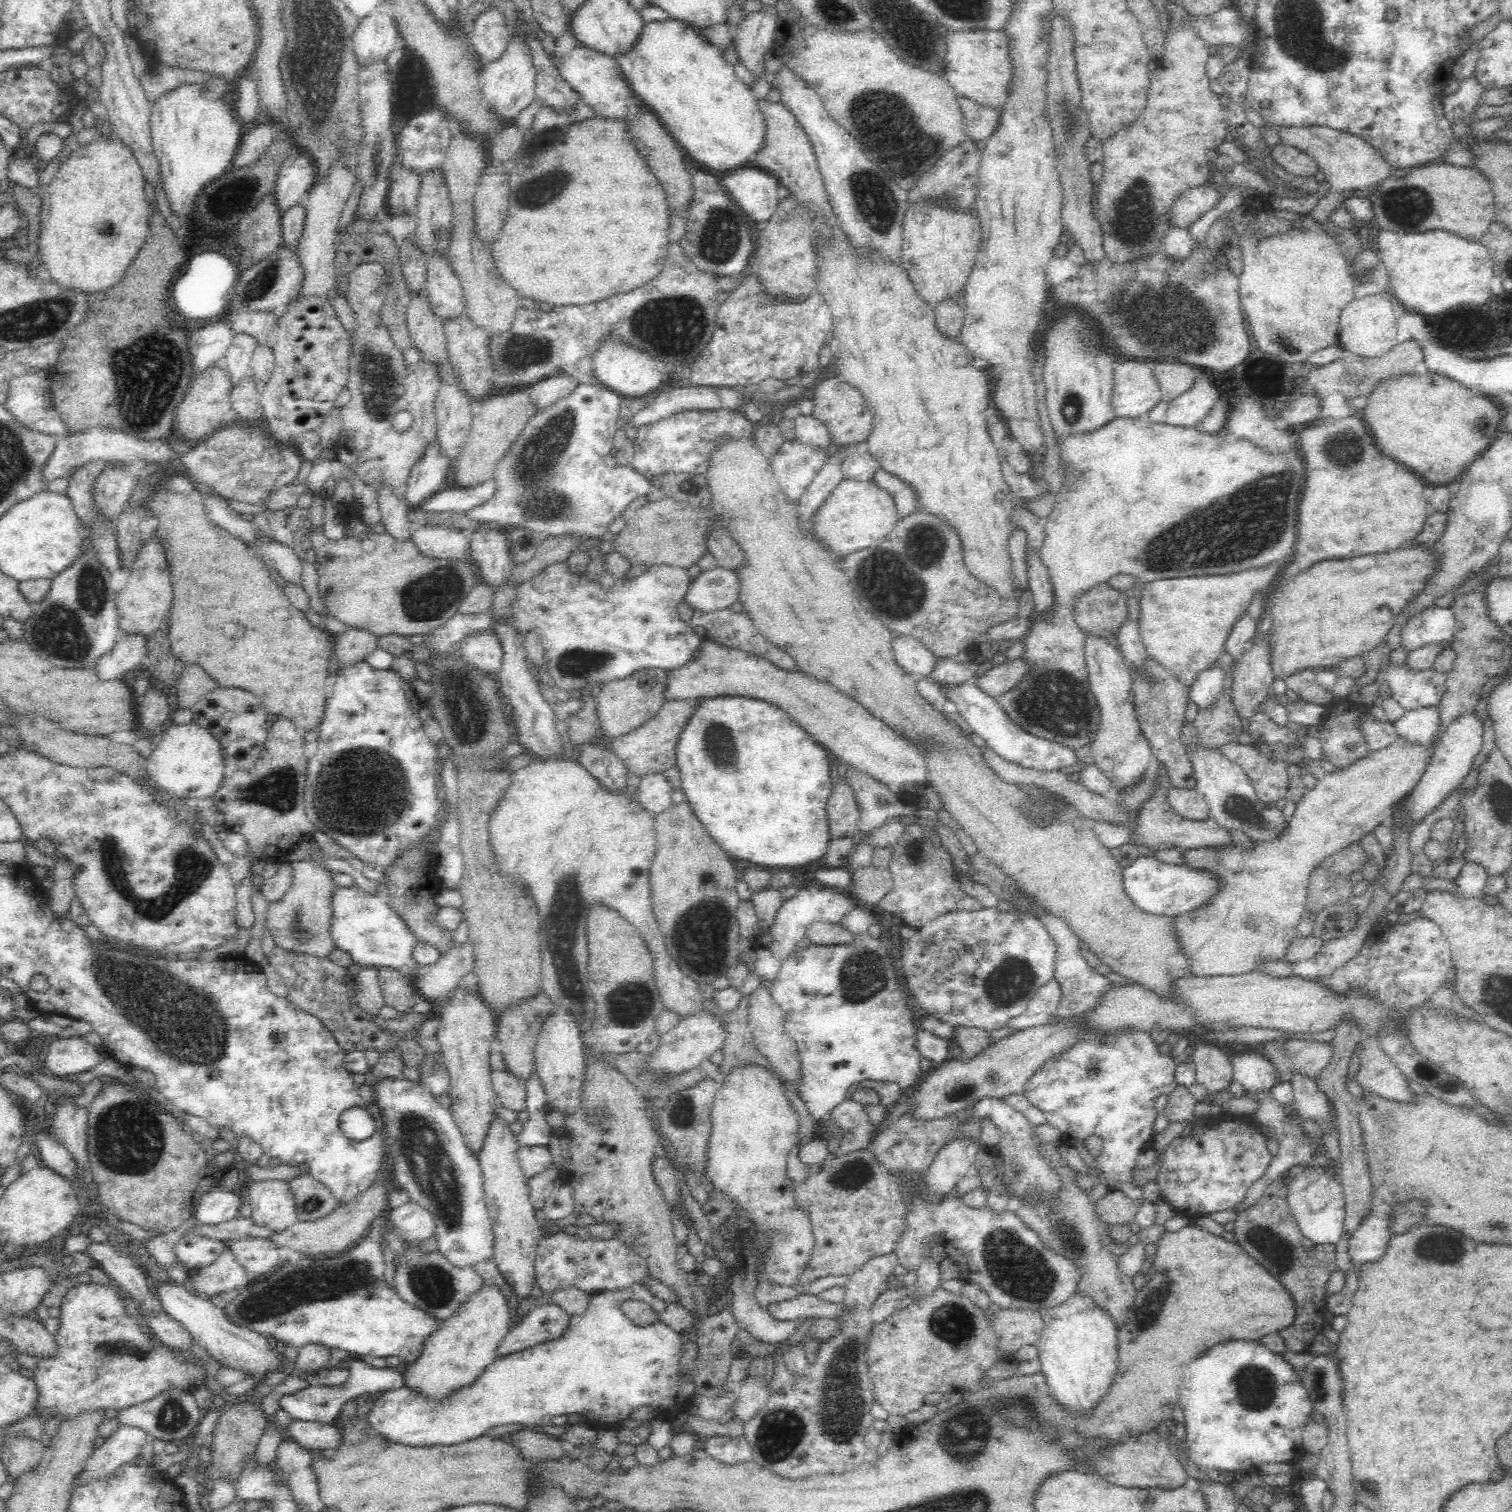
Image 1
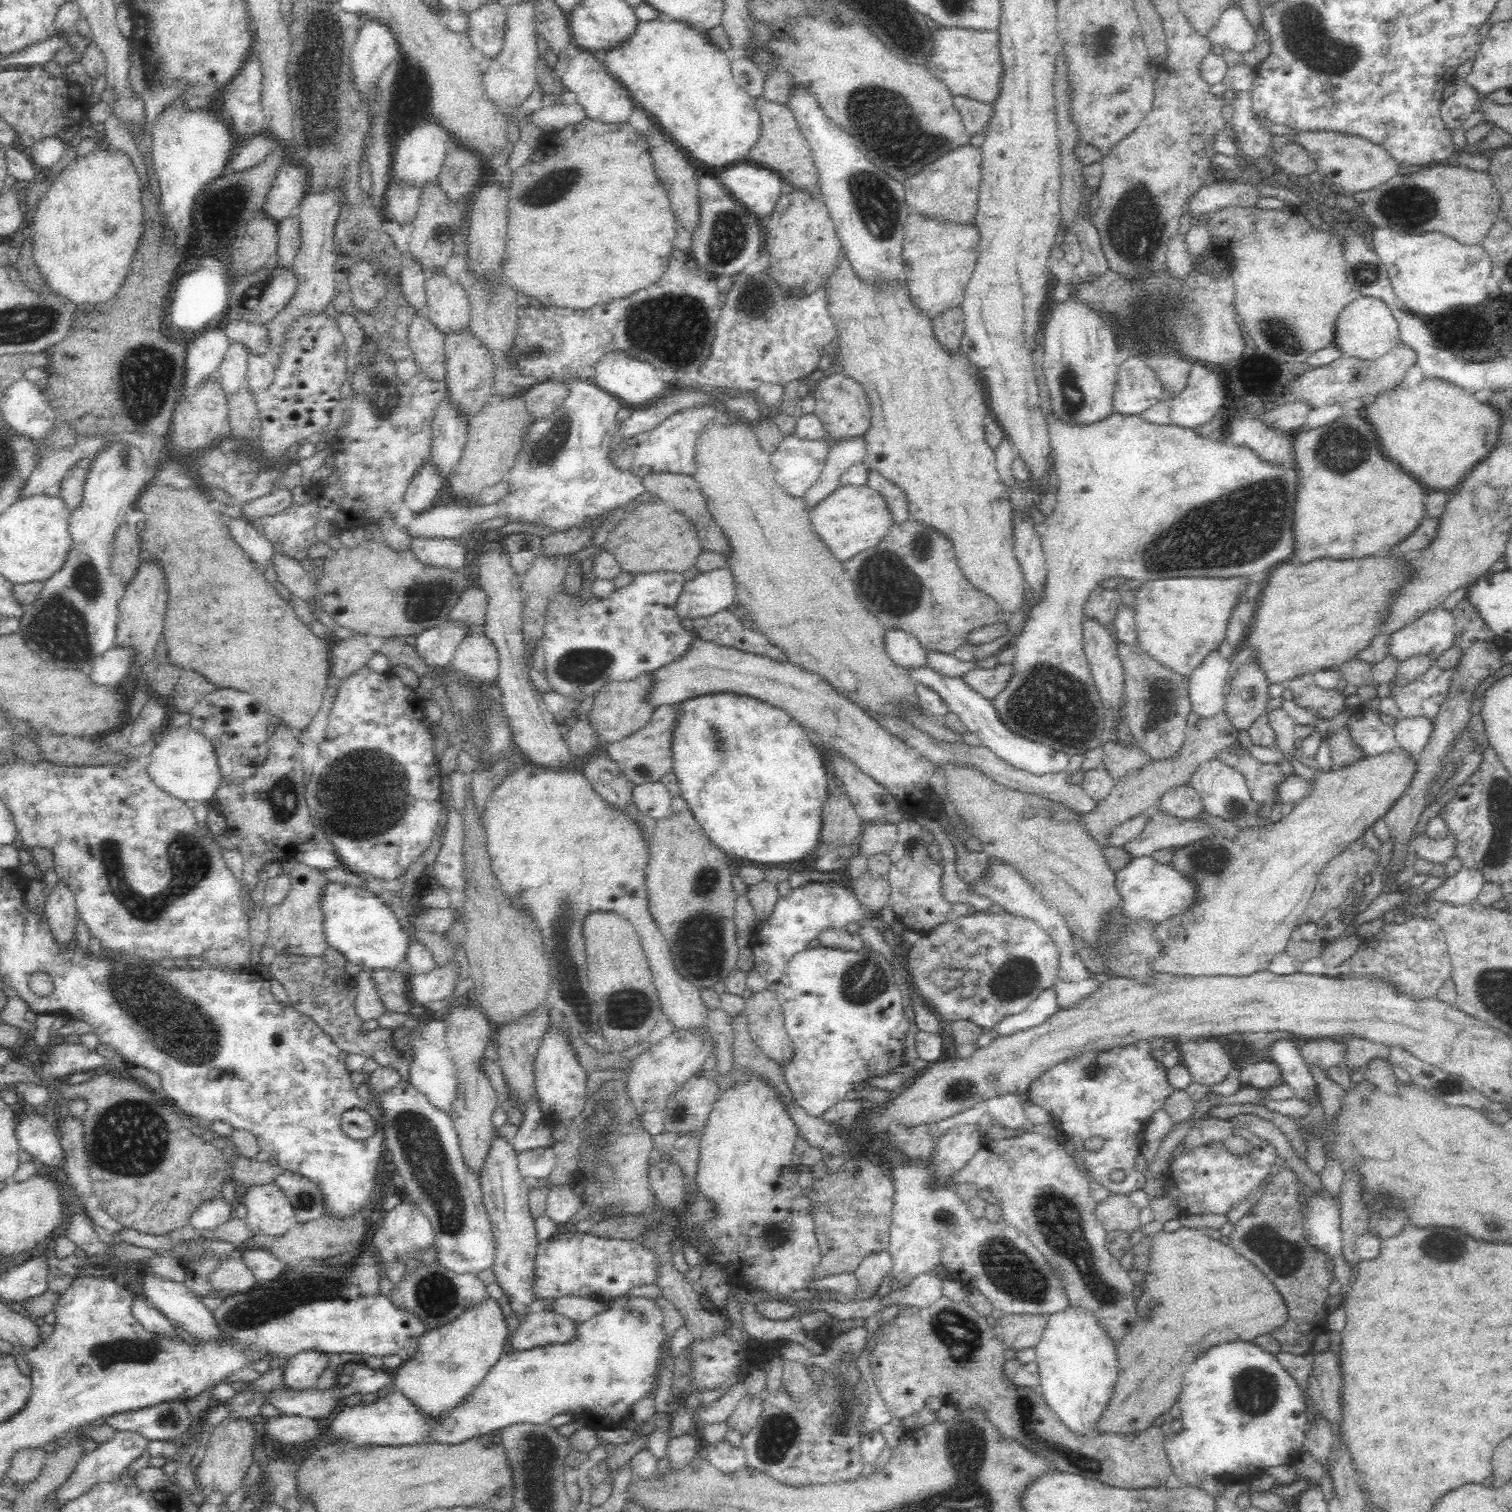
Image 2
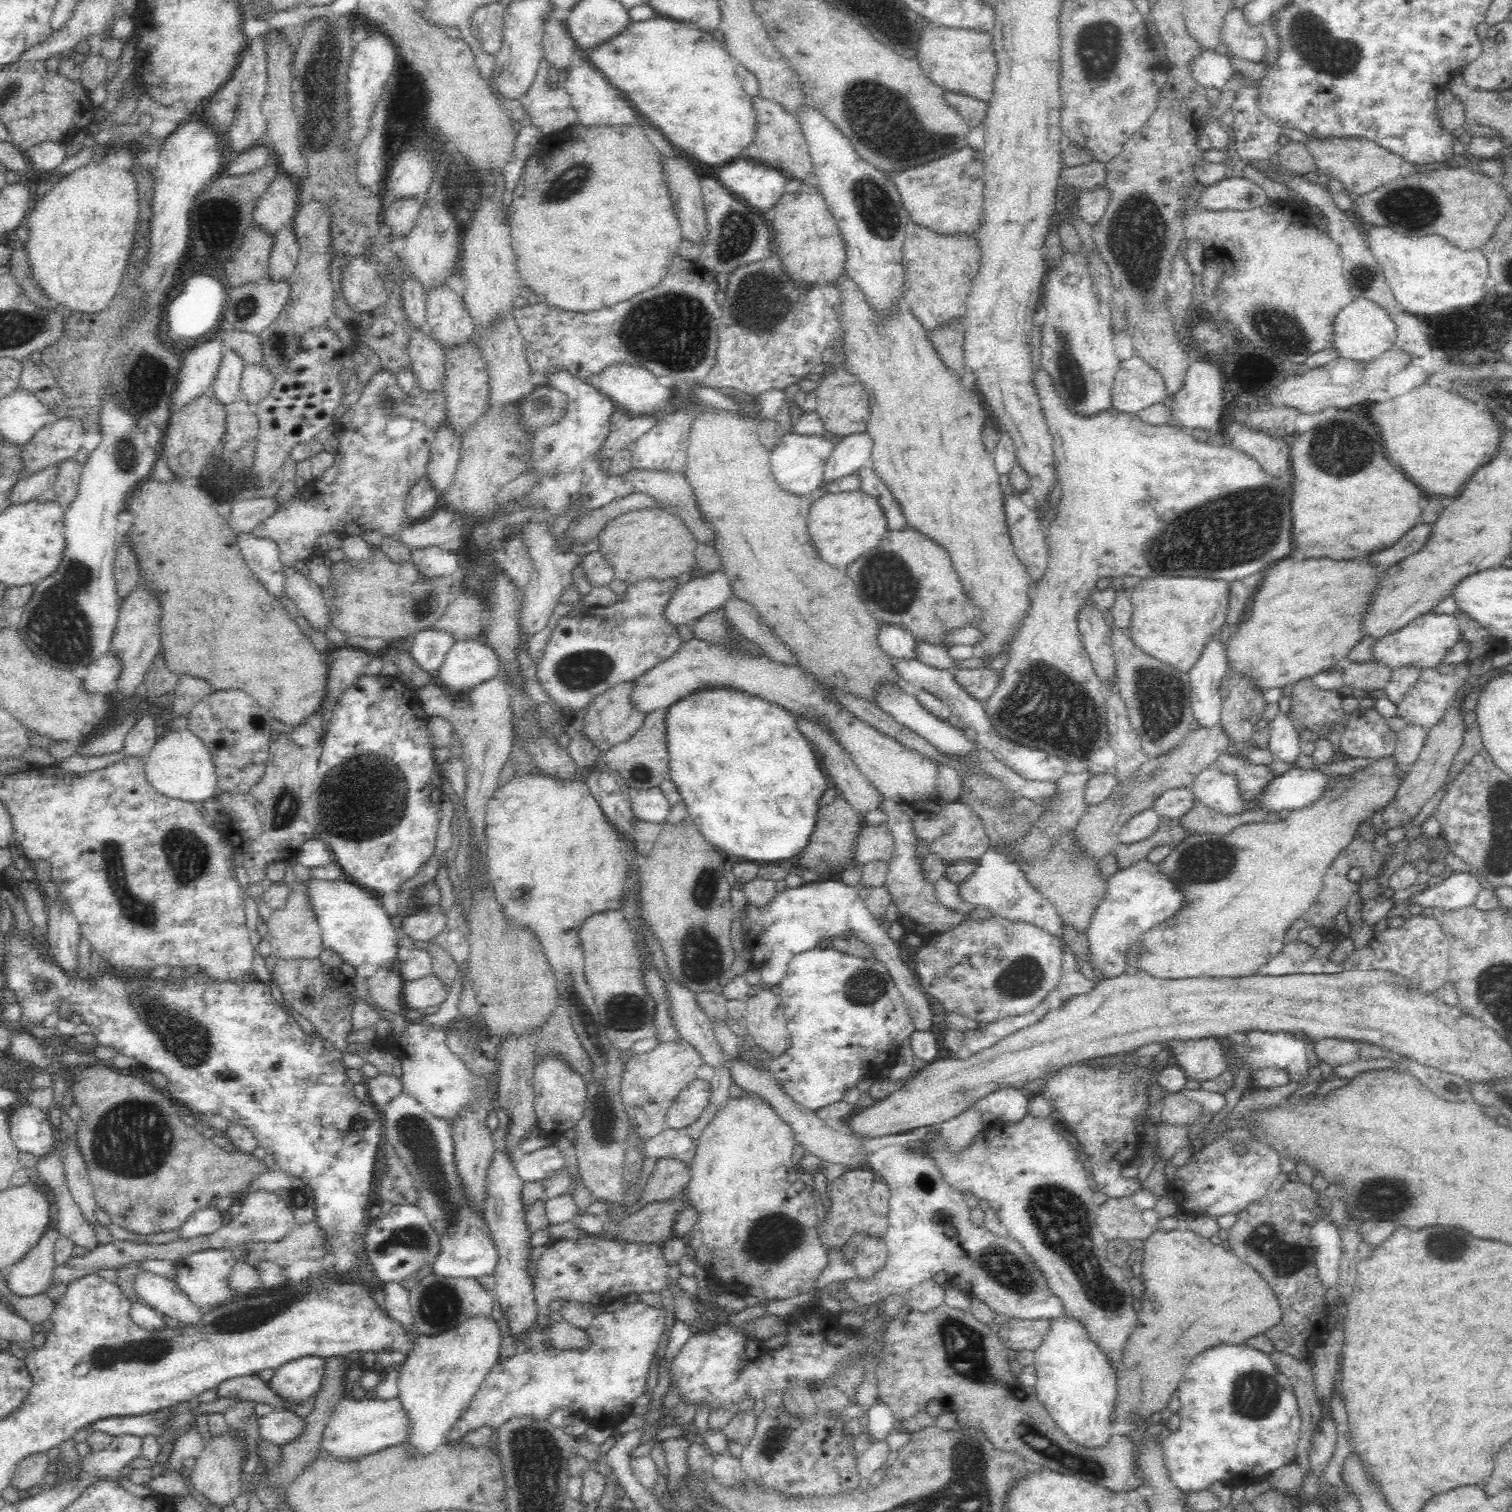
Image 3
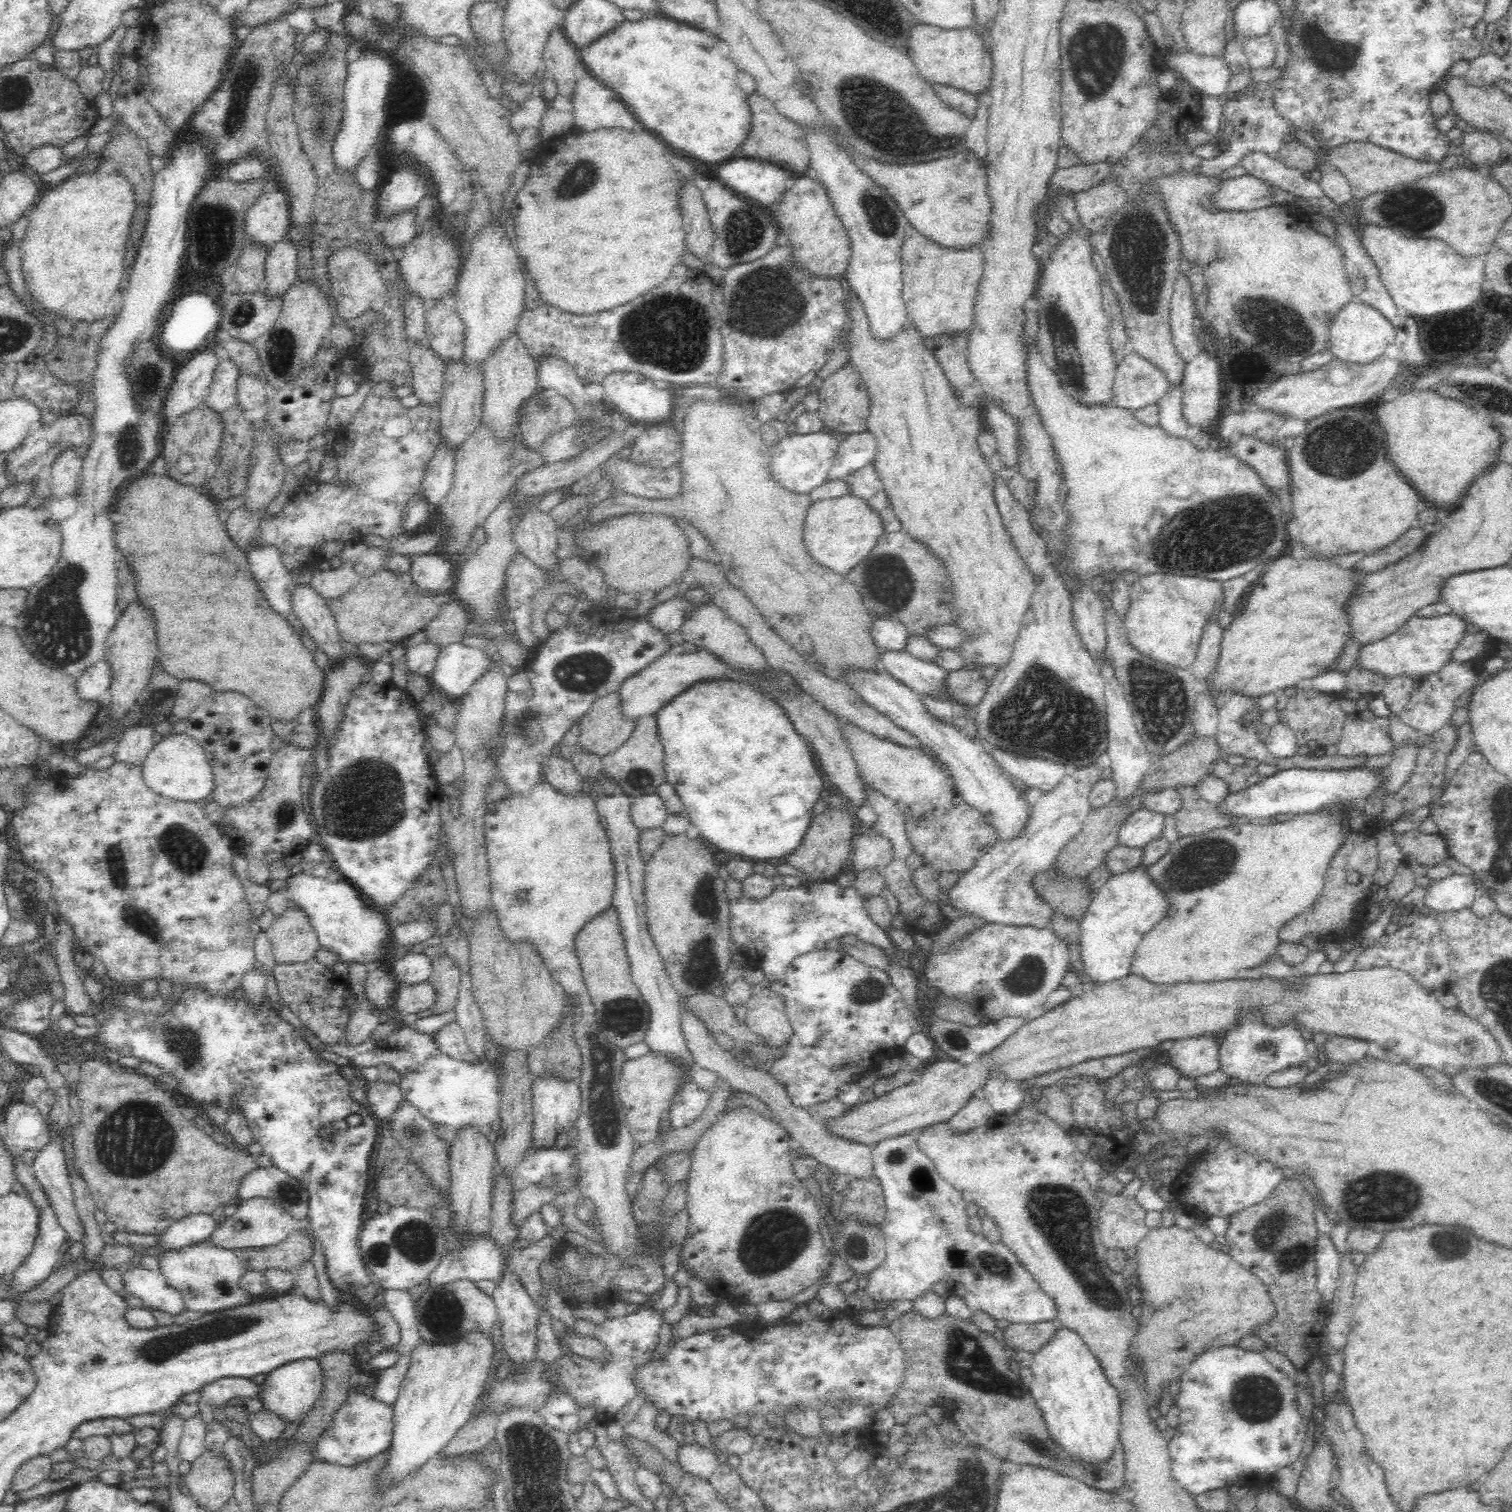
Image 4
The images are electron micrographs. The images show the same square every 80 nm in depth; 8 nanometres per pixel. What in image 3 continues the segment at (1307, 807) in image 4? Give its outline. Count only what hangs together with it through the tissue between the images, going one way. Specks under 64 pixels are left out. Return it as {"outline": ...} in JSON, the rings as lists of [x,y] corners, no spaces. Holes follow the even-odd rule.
{"outline":[[[1291,768],[1284,774],[1279,774],[1274,780],[1266,786],[1266,792],[1260,796],[1260,802],[1250,802],[1250,808],[1246,810],[1254,810],[1254,808],[1265,808],[1266,812],[1280,812],[1283,809],[1294,810],[1296,807],[1308,806],[1312,801],[1315,801],[1319,794],[1323,791],[1323,786],[1329,779],[1328,775],[1316,770],[1316,769],[1300,769]]]}

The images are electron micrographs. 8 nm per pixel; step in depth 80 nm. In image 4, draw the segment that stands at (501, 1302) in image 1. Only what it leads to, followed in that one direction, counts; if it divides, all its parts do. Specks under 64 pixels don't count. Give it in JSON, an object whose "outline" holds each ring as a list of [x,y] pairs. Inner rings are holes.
{"outline":[[[469,1330],[448,1342],[421,1340],[412,1350],[408,1370],[395,1404],[395,1434],[384,1481],[395,1481],[442,1452],[465,1425],[476,1400],[489,1380],[494,1358],[491,1332]]]}

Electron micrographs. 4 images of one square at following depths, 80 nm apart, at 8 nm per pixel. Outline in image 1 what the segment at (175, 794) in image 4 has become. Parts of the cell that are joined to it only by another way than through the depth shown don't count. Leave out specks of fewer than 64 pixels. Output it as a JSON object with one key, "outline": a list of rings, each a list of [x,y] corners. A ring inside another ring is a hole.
{"outline":[[[193,720],[188,724],[171,724],[148,757],[148,774],[161,788],[174,797],[208,798],[218,790],[225,777],[224,749],[212,731]]]}

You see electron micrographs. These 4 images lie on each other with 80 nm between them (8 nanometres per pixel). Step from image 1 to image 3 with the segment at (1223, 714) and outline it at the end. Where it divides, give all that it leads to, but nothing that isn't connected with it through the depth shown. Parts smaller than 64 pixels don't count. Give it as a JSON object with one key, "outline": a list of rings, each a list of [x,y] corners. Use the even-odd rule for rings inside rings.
{"outline":[[[1218,722],[1209,727],[1199,724],[1196,730],[1191,730],[1184,736],[1175,749],[1156,758],[1148,758],[1127,779],[1118,782],[1102,802],[1087,805],[1074,828],[1079,842],[1097,860],[1110,854],[1117,846],[1116,838],[1126,821],[1139,812],[1152,809],[1154,800],[1160,798],[1163,792],[1192,786],[1196,775],[1204,770],[1204,767],[1212,765],[1221,754],[1226,753],[1230,744],[1232,739],[1222,727],[1222,723]]]}

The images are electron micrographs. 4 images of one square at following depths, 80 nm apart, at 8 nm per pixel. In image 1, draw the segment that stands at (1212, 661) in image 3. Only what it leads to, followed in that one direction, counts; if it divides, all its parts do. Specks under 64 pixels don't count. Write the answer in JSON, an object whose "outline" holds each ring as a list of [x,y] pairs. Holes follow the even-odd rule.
{"outline":[[[1217,663],[1214,668],[1202,672],[1202,674],[1196,678],[1196,682],[1189,688],[1189,699],[1192,700],[1198,708],[1204,708],[1214,704],[1215,698],[1222,690],[1222,683],[1225,678],[1226,674]]]}

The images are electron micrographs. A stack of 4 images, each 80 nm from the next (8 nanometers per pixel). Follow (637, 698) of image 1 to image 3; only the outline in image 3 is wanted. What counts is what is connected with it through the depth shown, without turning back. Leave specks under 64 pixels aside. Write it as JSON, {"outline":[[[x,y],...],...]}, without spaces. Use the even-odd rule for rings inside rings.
{"outline":[[[634,681],[621,682],[620,684],[609,686],[604,692],[597,694],[591,700],[577,720],[582,726],[584,733],[588,735],[588,739],[594,745],[598,745],[602,752],[610,749],[616,743],[630,738],[637,730],[640,730],[644,720],[646,720],[648,712],[638,709],[632,703],[634,686],[636,686]]]}

